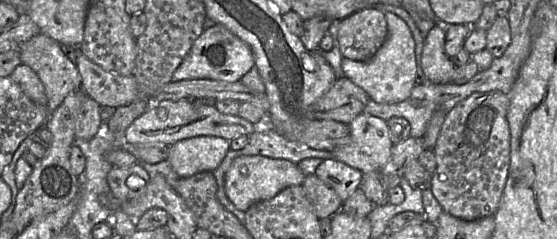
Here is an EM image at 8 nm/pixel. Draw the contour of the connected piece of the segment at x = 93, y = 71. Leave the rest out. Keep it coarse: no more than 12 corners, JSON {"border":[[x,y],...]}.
{"border":[[81,51],[76,67],[81,88],[101,107],[136,101],[133,75],[106,71]]}

